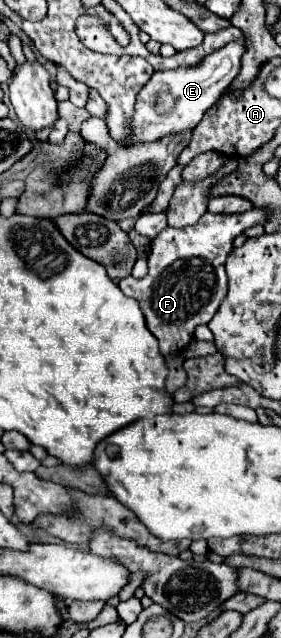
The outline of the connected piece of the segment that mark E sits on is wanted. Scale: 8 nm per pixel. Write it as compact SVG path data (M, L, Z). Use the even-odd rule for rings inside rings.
M245 38L229 42L221 50L209 54L199 66L177 68L167 72L155 72L151 80L137 94L133 116L133 142L155 142L169 134L191 132L203 118L205 110L229 88L241 68L241 56L245 52Z

